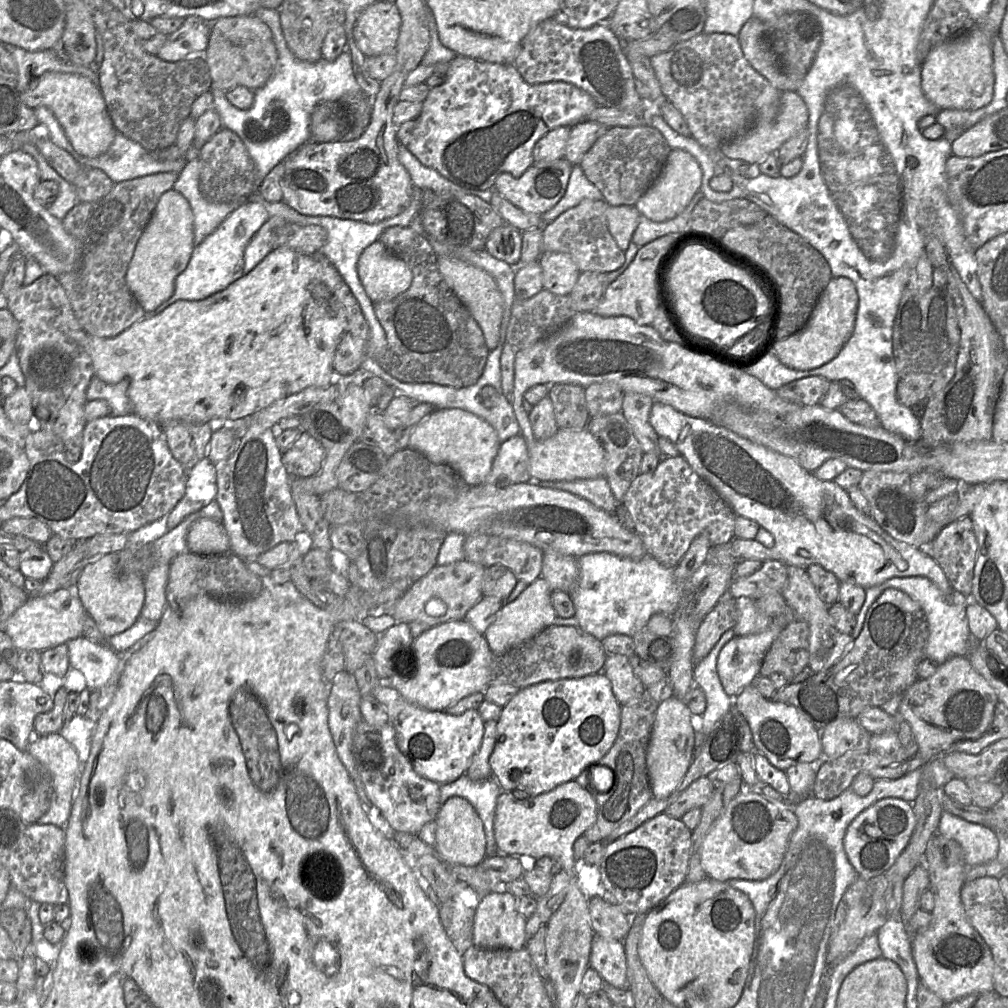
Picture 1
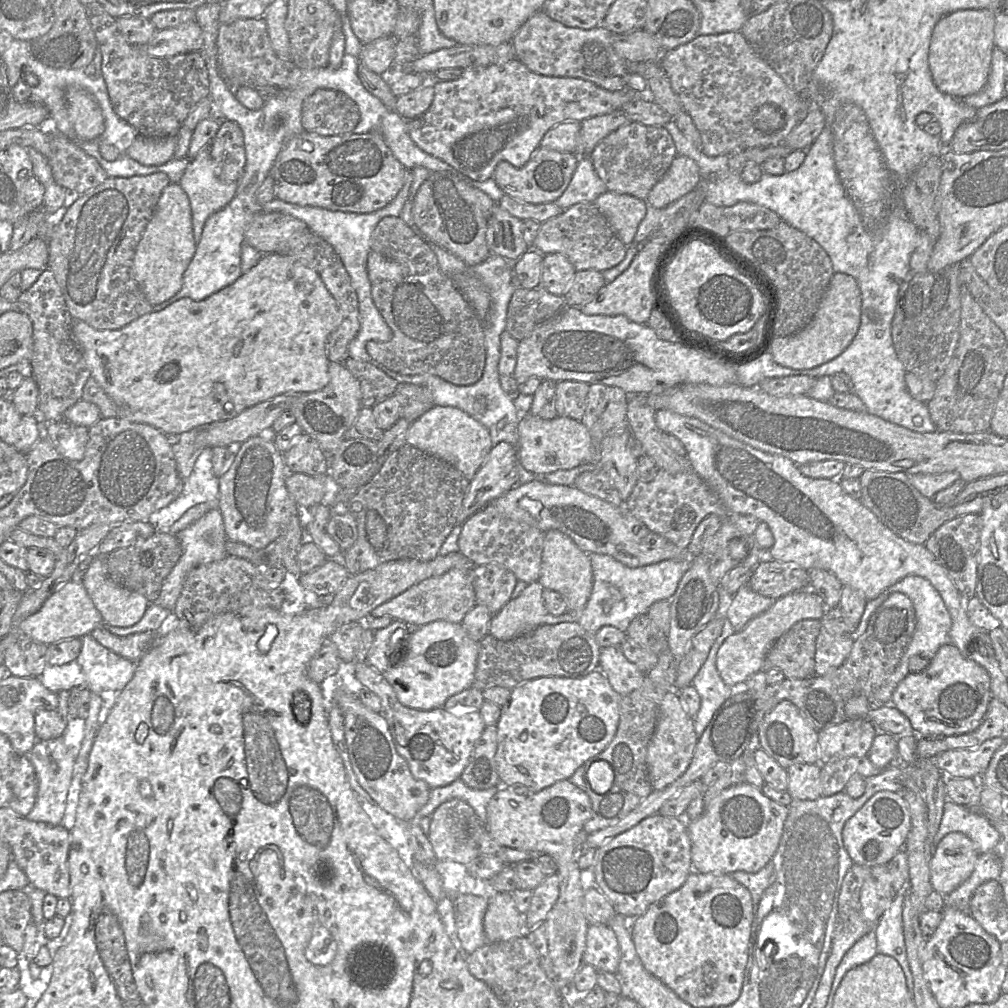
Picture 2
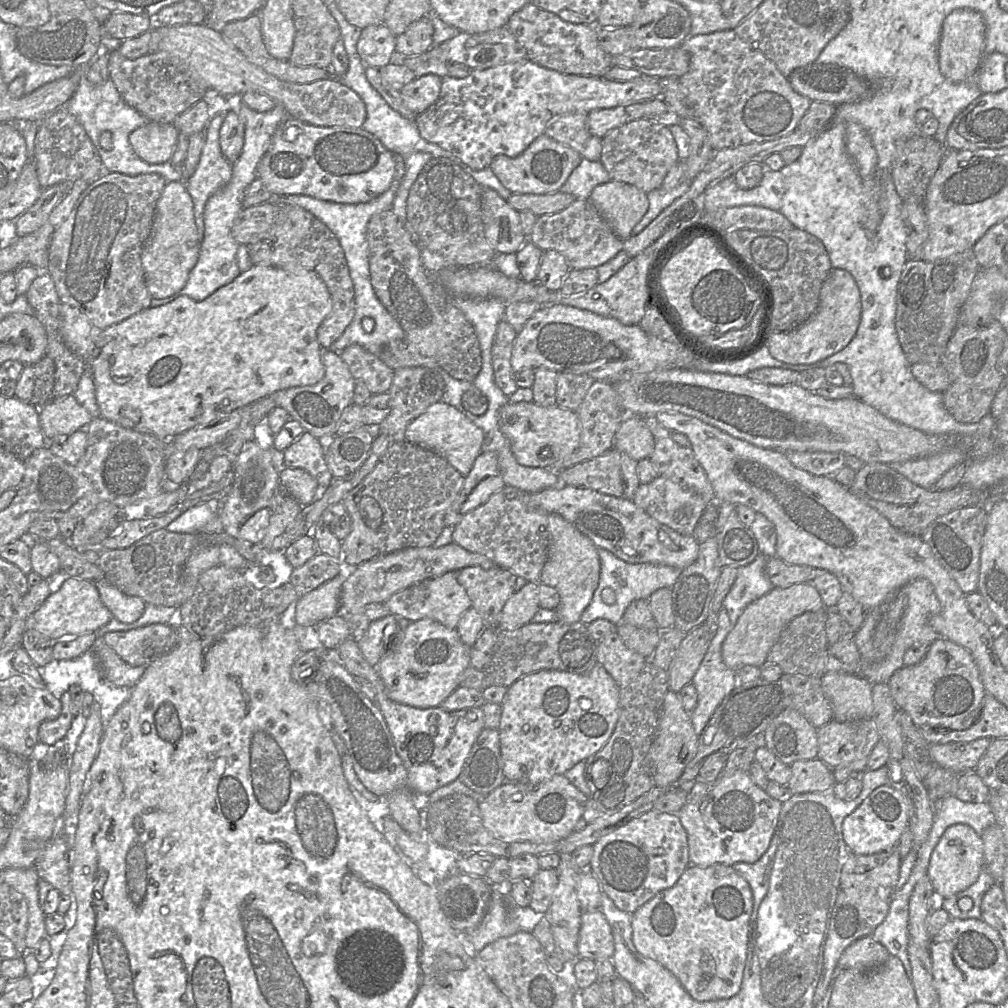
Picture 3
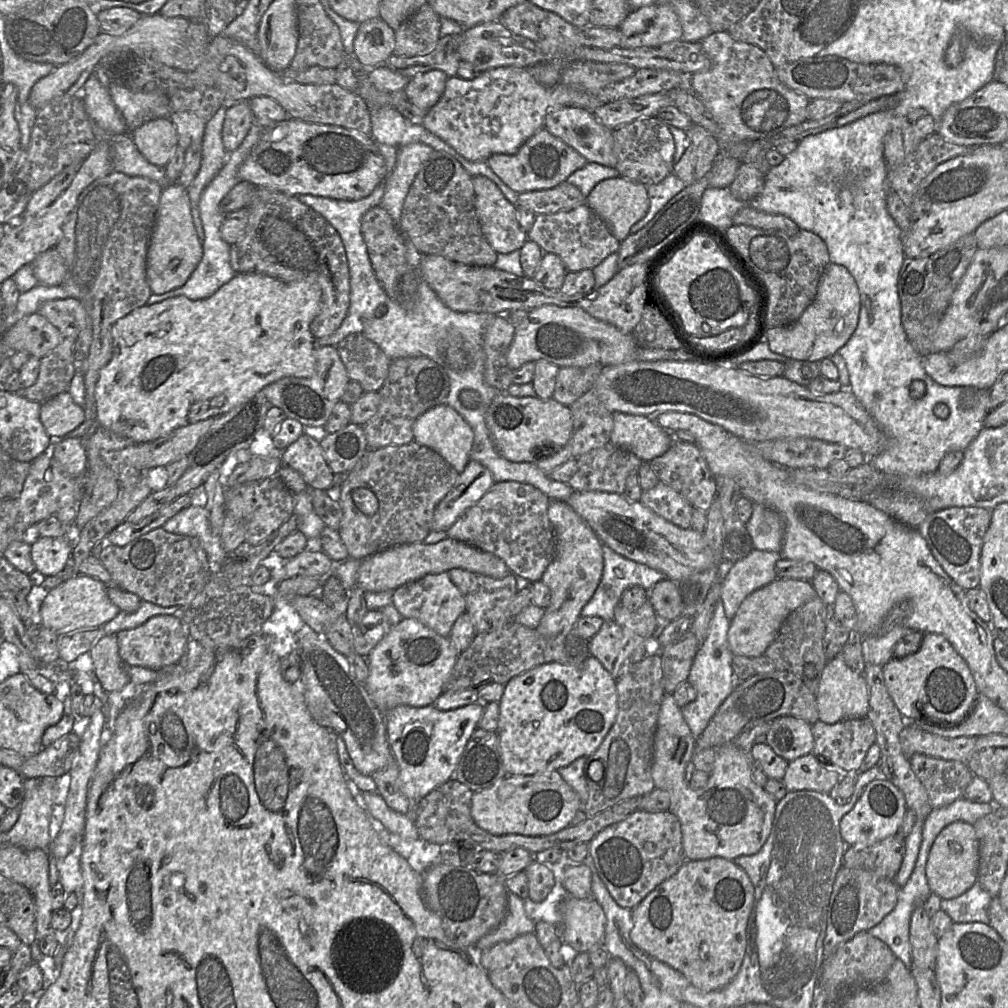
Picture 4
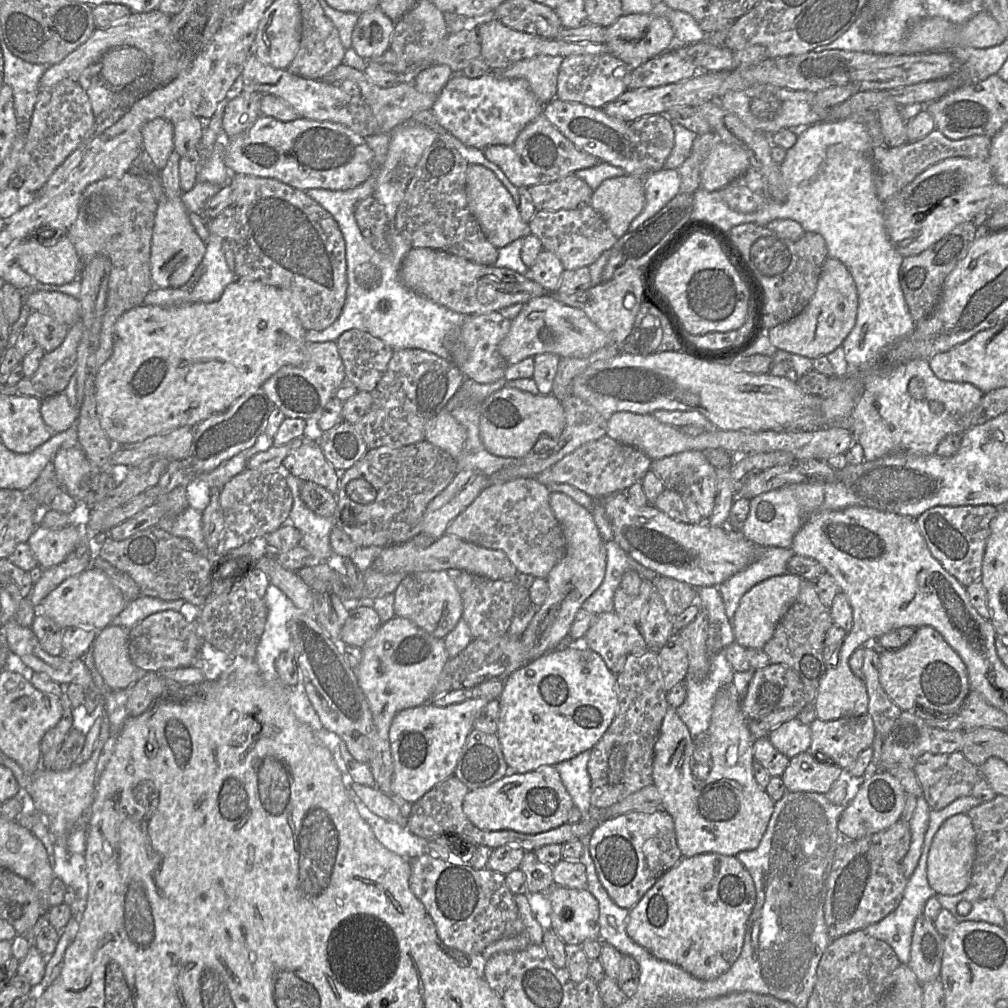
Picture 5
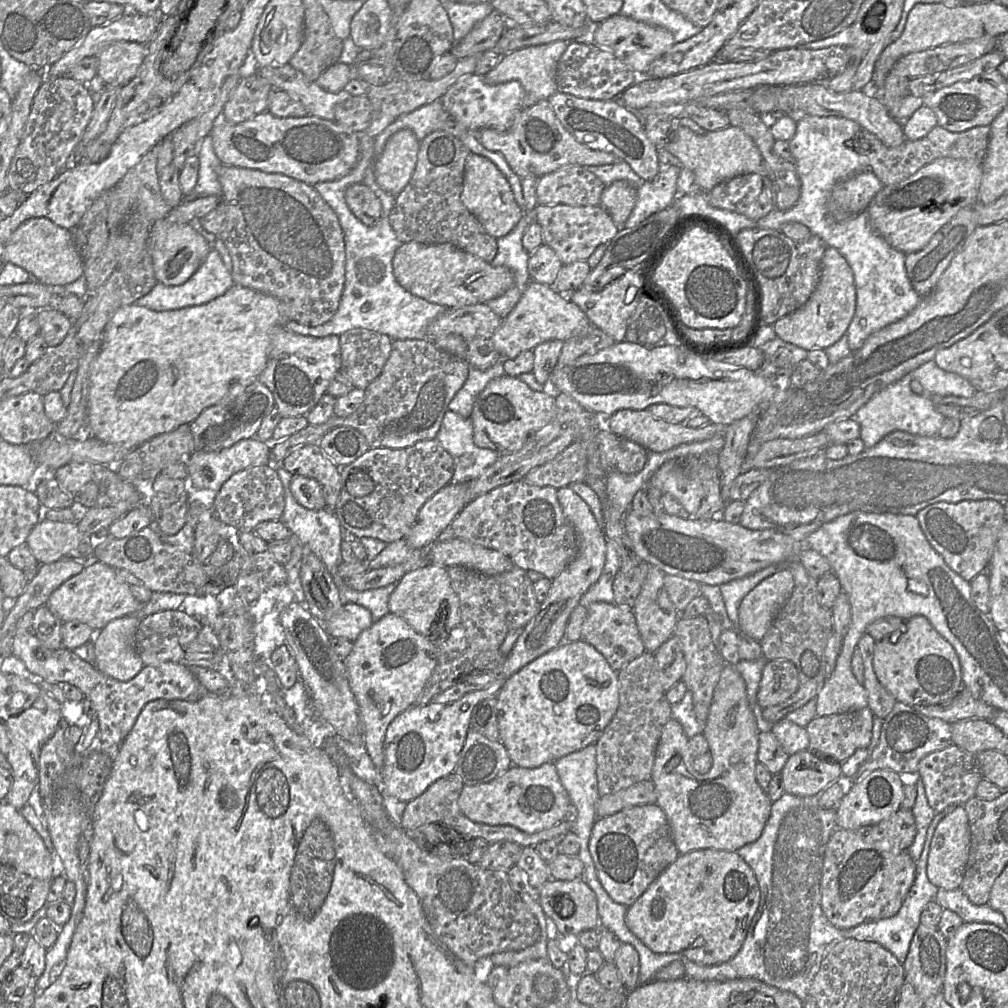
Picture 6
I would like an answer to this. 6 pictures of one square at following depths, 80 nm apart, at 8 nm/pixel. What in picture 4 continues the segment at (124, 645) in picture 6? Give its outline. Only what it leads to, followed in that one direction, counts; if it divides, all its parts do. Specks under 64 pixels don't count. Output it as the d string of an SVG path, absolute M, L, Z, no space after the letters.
M116 634L103 635L89 650L95 674L106 691L119 691L130 683L119 655Z

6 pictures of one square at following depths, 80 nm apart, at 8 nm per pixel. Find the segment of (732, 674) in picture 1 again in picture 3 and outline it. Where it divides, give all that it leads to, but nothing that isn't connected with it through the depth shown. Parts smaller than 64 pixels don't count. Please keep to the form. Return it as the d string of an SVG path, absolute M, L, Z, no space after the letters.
M799 583L784 589L773 588L766 595L750 603L739 617L737 624L723 642L721 652L723 662L736 672L746 665L760 667L792 619L807 611L824 608L817 589L811 583Z

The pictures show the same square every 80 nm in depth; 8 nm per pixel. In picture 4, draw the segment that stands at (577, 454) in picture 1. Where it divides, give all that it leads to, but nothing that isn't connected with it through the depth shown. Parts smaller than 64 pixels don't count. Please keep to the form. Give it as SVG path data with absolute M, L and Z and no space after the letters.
M499 393L491 402L485 416L487 427L498 452L507 460L513 462L535 463L538 458L548 455L539 455L539 450L552 452L565 446L573 431L572 413L569 407L562 405L554 398L542 400L538 397L514 397L507 393Z

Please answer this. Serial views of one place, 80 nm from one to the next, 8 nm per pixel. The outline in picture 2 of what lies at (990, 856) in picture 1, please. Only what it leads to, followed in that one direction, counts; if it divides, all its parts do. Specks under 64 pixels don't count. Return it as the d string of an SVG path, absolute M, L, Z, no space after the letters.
M947 799L934 837L935 846L951 832L960 832L967 836L980 855L998 851L1001 856L1002 838L989 820L976 810Z

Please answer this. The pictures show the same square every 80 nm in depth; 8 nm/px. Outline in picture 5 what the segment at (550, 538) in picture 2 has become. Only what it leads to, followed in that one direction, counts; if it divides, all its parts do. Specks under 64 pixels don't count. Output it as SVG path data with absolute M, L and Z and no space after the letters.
M553 492L550 506L560 523L566 541L566 554L549 572L548 596L521 635L523 647L531 662L553 651L569 639L571 625L582 604L599 588L606 572L606 548L591 510L575 502L568 495Z

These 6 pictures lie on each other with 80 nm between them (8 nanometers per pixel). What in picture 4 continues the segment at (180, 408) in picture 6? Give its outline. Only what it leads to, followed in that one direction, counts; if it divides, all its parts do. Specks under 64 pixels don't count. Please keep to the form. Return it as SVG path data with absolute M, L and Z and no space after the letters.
M238 273L208 298L191 300L186 296L177 296L153 305L146 304L133 310L112 326L113 356L110 362L100 370L95 388L97 417L100 425L136 443L153 441L179 427L224 414L248 401L265 386L281 378L289 376L312 377L316 372L316 362L313 356L316 344L310 331L310 324L320 310L321 295L320 287L314 283L306 281L285 282L264 274Z

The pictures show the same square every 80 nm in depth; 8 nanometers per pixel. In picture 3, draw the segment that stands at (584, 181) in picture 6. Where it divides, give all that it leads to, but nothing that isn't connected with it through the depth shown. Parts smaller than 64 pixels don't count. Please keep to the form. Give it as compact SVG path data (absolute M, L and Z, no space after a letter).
M556 191L548 194L512 194L507 202L518 212L527 210L539 217L561 212L575 200L571 194Z

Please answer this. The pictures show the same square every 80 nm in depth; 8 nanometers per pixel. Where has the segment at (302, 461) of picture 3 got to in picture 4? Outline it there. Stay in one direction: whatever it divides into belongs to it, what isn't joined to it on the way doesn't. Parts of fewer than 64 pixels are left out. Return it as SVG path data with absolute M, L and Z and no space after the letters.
M304 433L281 452L281 466L297 471L309 489L326 491L336 483L320 443Z

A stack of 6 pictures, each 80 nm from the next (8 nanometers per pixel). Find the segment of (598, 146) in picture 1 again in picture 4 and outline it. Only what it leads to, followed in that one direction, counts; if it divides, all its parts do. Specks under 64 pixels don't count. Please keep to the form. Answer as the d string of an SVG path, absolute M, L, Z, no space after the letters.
M649 117L637 119L612 131L615 169L620 177L650 186L673 173L675 144L668 127L656 117Z

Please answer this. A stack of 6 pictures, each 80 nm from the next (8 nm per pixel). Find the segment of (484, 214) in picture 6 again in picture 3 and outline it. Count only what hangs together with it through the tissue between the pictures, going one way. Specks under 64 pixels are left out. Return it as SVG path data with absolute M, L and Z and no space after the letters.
M482 187L481 212L485 237L497 254L517 253L528 240L521 228L519 212L491 188Z

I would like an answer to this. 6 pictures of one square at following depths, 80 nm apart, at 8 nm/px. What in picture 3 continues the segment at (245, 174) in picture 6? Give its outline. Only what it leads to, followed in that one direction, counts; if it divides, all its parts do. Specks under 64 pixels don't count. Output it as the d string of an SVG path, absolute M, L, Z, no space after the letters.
M269 202L269 203L275 203L279 208L279 213L276 217L276 222L273 224L272 228L268 232L268 236L266 236L264 239L260 240L259 242L256 242L254 244L247 245L248 251L250 255L250 259L253 263L253 265L264 265L264 266L273 266L278 268L283 268L285 270L309 270L315 272L326 284L328 291L331 295L332 300L332 309L331 312L327 315L327 317L322 321L320 326L317 329L317 339L320 344L320 346L323 349L331 349L333 343L342 335L342 333L345 331L345 329L348 327L348 325L351 323L354 314L355 314L355 293L353 288L353 283L350 277L349 268L347 266L347 262L345 259L344 251L339 243L339 240L337 237L333 234L333 232L318 218L316 218L313 214L306 211L305 209L294 205L294 204L287 204L284 202Z

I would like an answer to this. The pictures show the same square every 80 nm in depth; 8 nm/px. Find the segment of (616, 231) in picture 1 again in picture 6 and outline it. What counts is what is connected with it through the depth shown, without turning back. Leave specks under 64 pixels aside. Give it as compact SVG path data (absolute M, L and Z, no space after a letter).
M624 180L606 186L600 197L600 206L610 215L618 230L631 214L637 199L637 187Z

